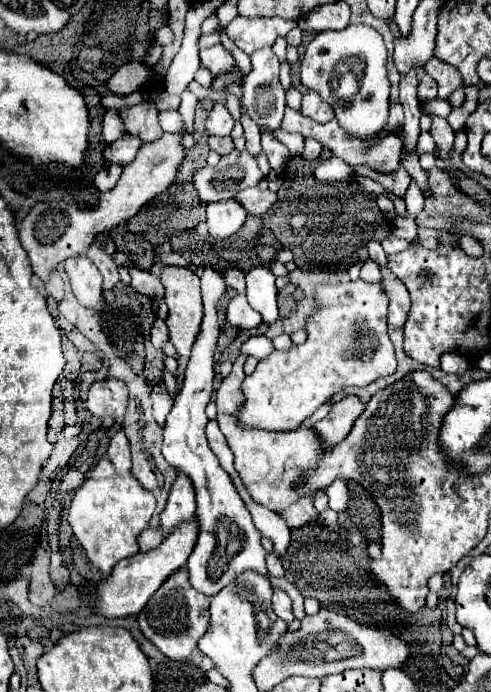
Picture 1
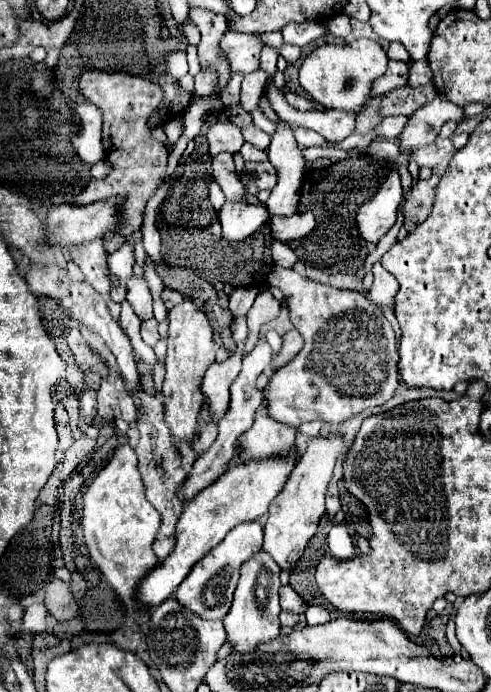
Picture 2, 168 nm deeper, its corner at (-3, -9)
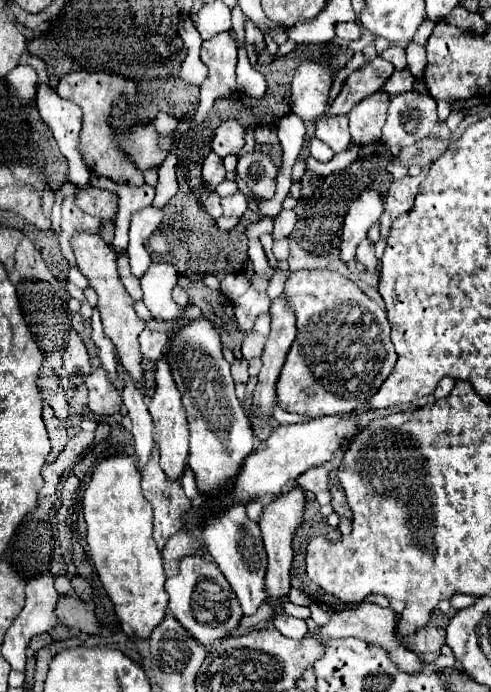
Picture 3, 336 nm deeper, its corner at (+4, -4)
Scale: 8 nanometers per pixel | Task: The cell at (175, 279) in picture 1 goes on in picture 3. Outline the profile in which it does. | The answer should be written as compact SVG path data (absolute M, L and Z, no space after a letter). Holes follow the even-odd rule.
M164 357L156 365L156 393L148 403L148 411L154 421L154 431L156 431L156 445L160 453L160 467L164 469L166 477L170 481L178 481L184 471L186 471L186 457L188 457L188 423L184 417L180 393L176 389L176 383L172 381L172 373L168 369L168 363Z

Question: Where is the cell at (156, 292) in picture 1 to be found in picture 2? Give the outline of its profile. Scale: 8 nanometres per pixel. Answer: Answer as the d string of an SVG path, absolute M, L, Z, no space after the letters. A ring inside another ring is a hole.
M163 288L163 292L161 292L161 300L163 300L163 304L171 310L171 306L175 306L175 304L179 304L179 302L183 300L183 294L179 294L179 292L171 290L171 288Z

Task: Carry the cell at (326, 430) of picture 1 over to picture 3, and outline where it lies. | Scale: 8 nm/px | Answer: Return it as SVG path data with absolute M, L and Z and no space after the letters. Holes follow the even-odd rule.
M292 489L290 493L284 493L284 495L276 497L270 505L266 505L264 513L262 513L262 519L260 519L260 529L264 533L264 547L266 547L266 553L268 553L264 589L266 589L266 595L270 599L270 605L274 607L276 615L282 613L282 601L280 599L288 597L288 593L290 593L290 563L292 563L292 557L294 557L292 537L294 537L296 529L300 527L302 513L304 513L304 493L302 493L302 489ZM290 513L294 513L294 527L292 527Z

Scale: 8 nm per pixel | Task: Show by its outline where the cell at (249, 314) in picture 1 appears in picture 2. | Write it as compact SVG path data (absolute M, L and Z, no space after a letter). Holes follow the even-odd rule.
M235 288L229 296L229 312L235 318L237 316L247 316L247 312L251 310L257 294L259 294L257 288Z

